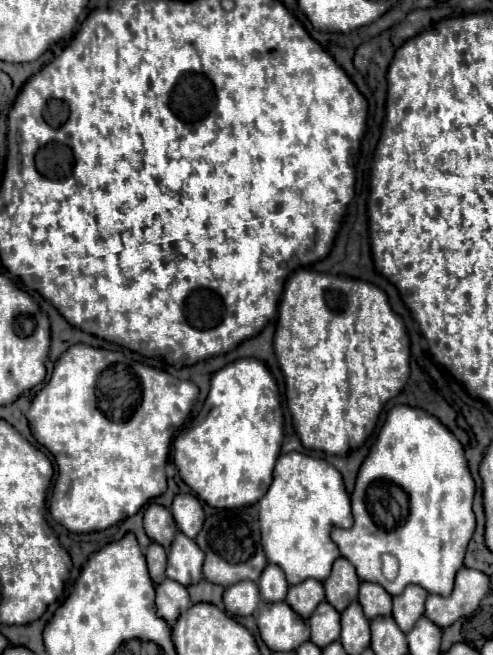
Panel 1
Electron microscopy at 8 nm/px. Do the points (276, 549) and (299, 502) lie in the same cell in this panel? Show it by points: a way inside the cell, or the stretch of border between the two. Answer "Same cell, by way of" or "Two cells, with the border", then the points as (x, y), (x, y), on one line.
Same cell, by way of (296, 526)

